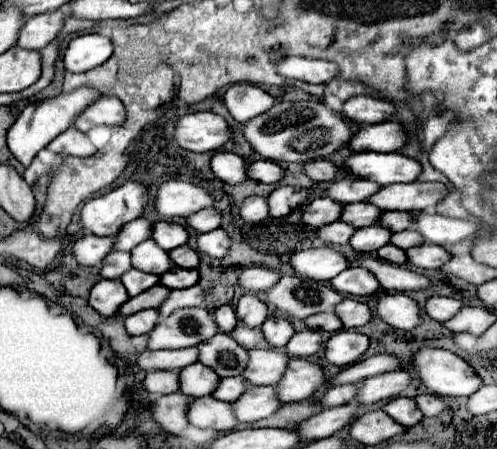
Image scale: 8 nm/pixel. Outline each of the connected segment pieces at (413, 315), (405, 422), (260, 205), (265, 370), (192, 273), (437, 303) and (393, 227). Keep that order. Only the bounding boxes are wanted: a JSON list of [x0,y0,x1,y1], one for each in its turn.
[[376,294,420,330],[382,398,422,426],[240,196,268,222],[244,348,288,386],[160,266,198,288],[424,296,462,322],[378,212,412,232]]

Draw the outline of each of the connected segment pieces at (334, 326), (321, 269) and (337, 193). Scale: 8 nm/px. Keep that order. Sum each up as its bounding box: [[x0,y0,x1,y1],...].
[[304,312,342,332],[288,246,350,280],[324,176,378,204]]

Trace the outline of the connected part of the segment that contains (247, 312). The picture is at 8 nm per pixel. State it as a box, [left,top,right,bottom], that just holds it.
[236,294,268,328]

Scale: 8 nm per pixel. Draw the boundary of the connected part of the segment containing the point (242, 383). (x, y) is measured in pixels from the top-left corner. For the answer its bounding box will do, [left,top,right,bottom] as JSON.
[214,376,246,402]

